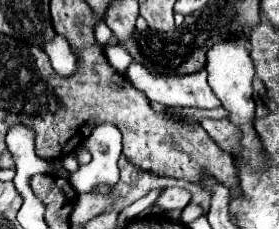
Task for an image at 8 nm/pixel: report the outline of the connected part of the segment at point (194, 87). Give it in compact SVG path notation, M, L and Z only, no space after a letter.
M131 62L127 72L129 82L141 90L149 100L159 100L167 106L197 106L219 108L219 98L207 82L207 72L195 72L191 76L153 76L137 62Z

